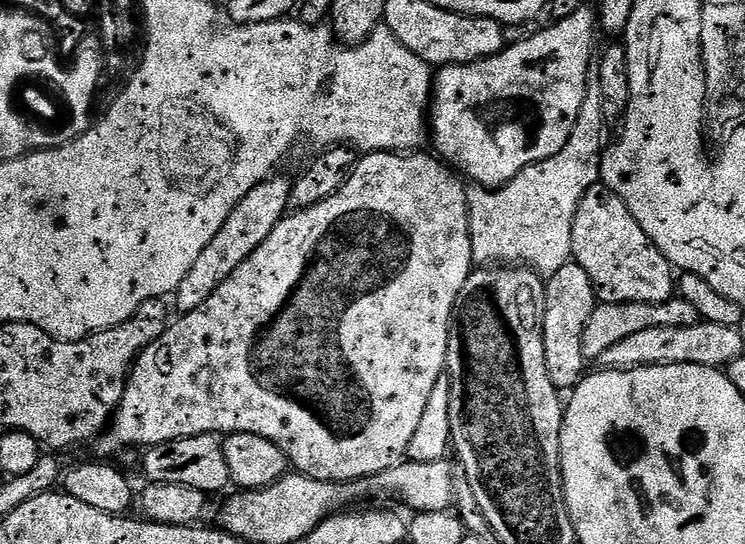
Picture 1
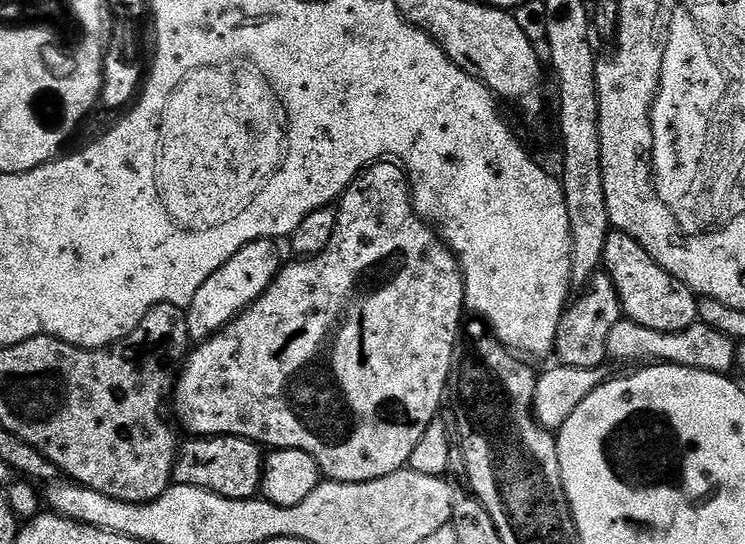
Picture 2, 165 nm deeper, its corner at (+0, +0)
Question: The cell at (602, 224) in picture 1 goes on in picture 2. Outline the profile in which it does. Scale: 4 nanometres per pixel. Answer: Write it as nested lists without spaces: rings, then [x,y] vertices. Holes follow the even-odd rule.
[[[609,231],[602,240],[604,246],[603,271],[611,287],[616,287],[616,296],[620,299],[620,308],[629,321],[639,328],[666,330],[675,328],[685,319],[684,296],[681,285],[669,274],[656,259],[634,238],[624,232]]]

